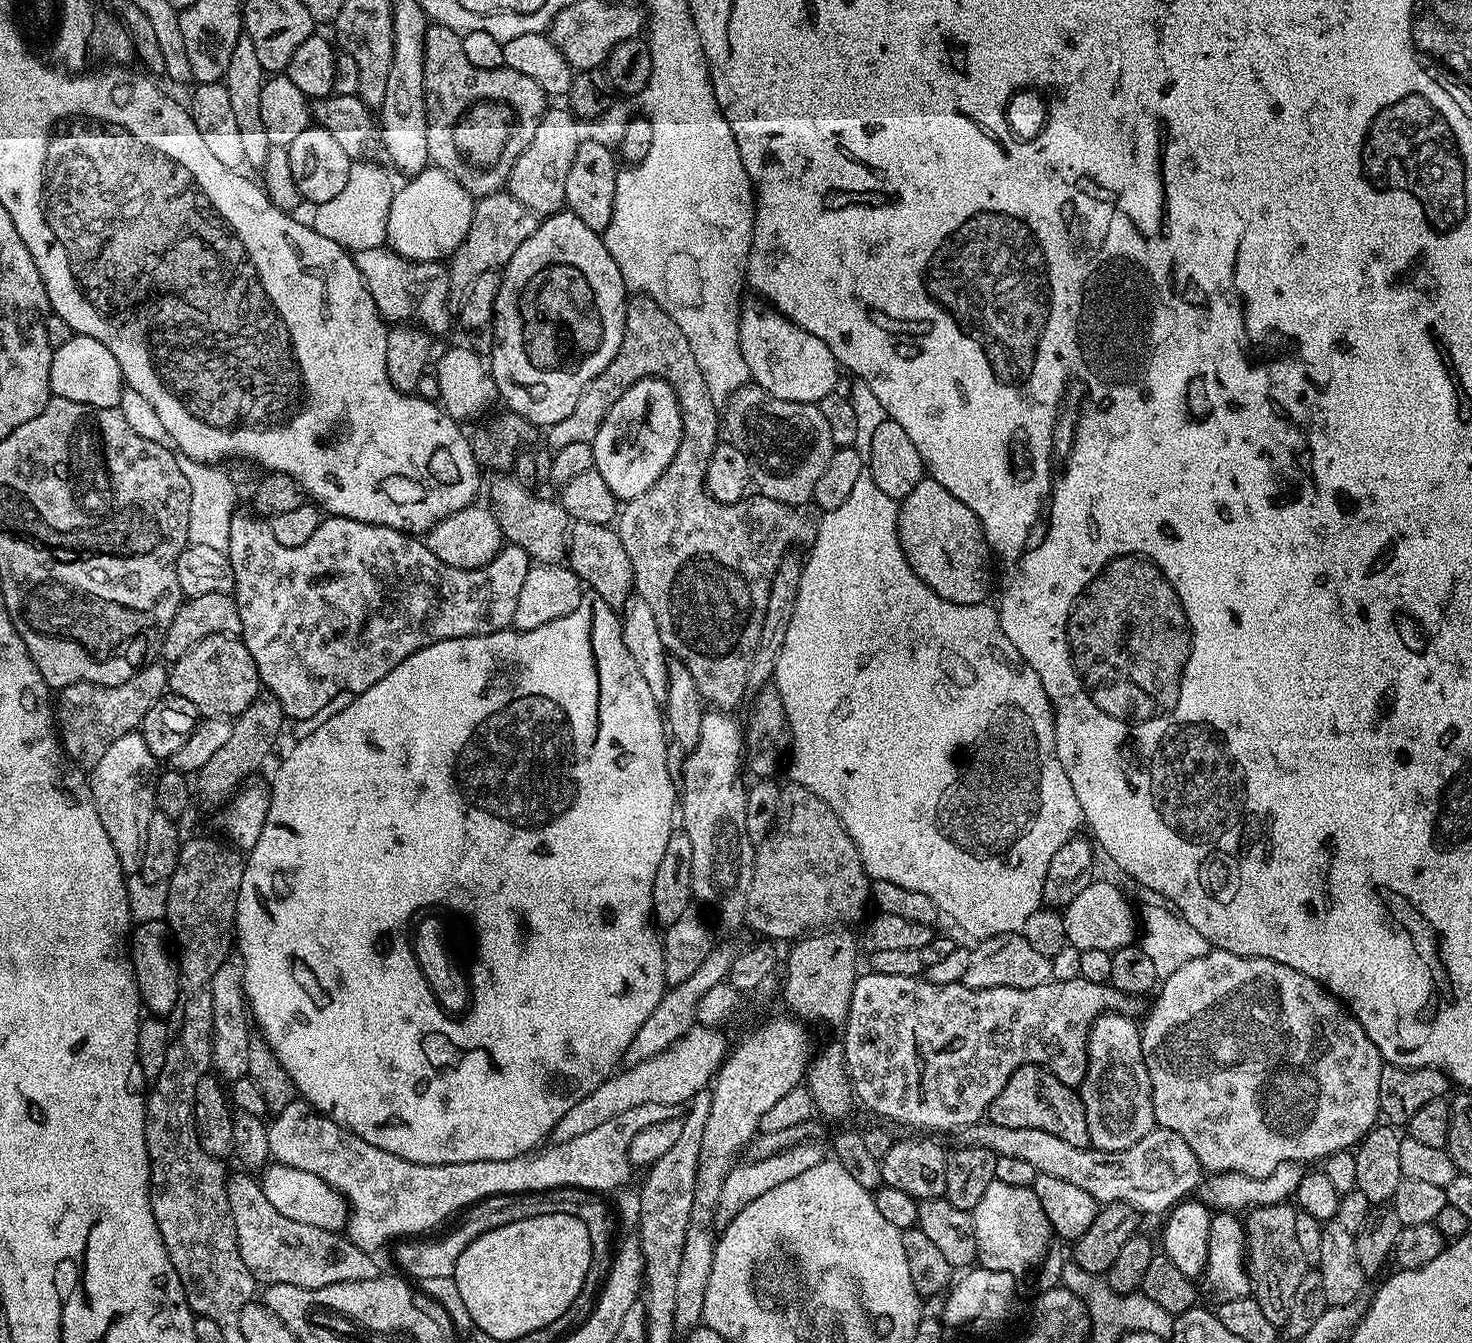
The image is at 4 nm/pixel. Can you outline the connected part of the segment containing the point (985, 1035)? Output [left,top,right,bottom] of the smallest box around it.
[842,970,1133,1132]

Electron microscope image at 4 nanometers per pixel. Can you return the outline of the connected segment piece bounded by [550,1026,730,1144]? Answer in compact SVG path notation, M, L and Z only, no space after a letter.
M703 1026L689 1028L684 1037L674 1042L665 1052L617 1071L603 1080L593 1092L586 1094L582 1102L570 1106L570 1110L566 1110L564 1117L554 1126L550 1137L551 1143L570 1142L573 1138L602 1126L602 1122L614 1118L614 1114L630 1110L630 1106L646 1106L646 1102L687 1105L688 1101L694 1098L694 1094L709 1087L729 1052L730 1044L724 1041L720 1030Z

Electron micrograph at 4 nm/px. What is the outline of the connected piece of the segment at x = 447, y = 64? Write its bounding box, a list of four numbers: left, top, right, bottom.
[424,23,546,198]

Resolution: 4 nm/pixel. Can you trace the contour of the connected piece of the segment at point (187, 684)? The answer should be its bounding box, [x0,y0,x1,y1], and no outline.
[168,636,262,718]

